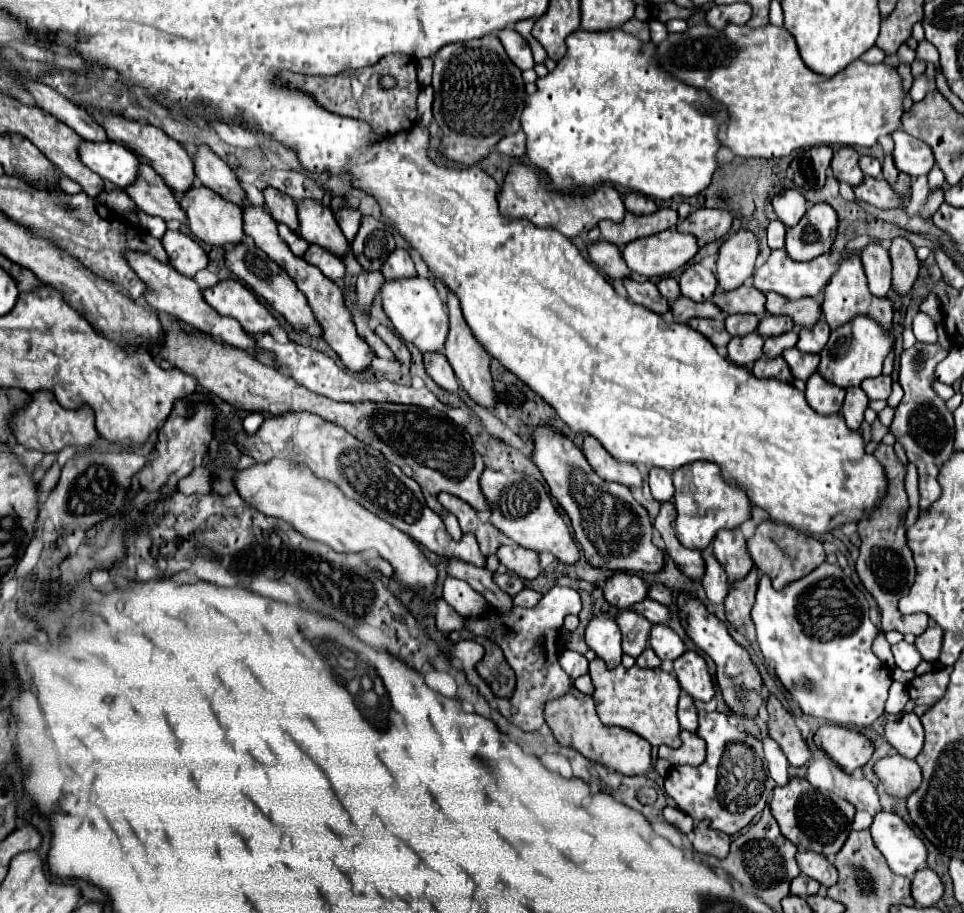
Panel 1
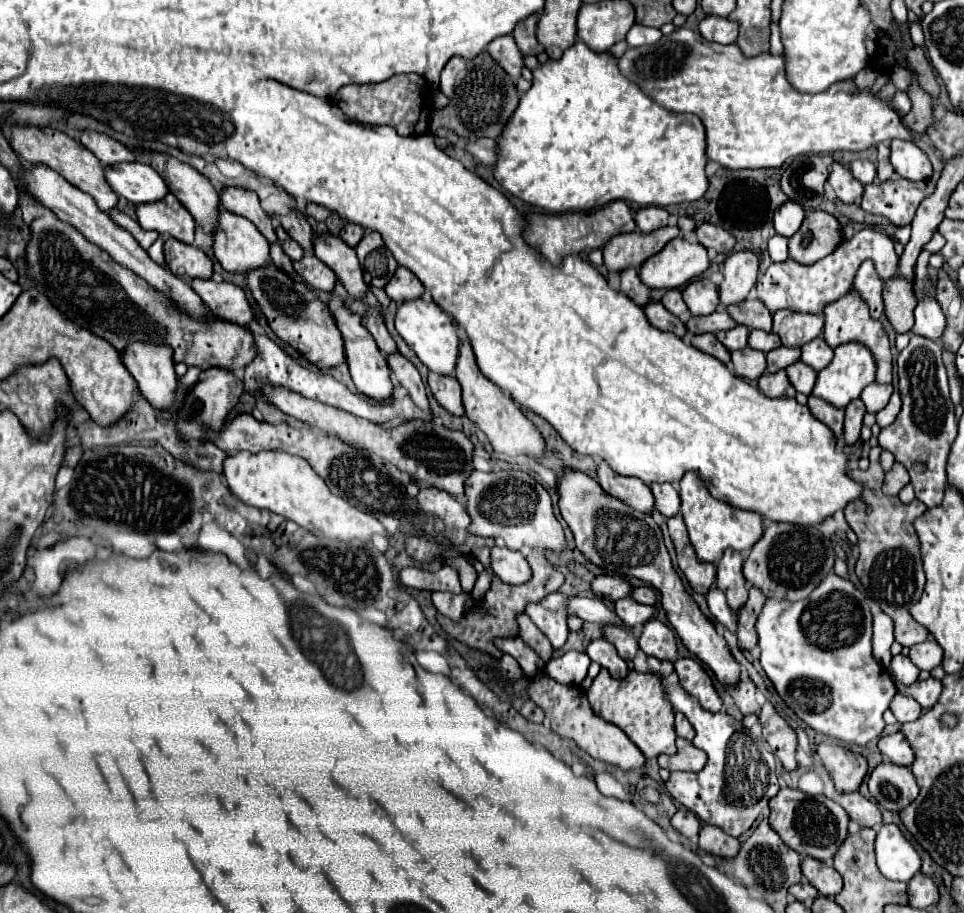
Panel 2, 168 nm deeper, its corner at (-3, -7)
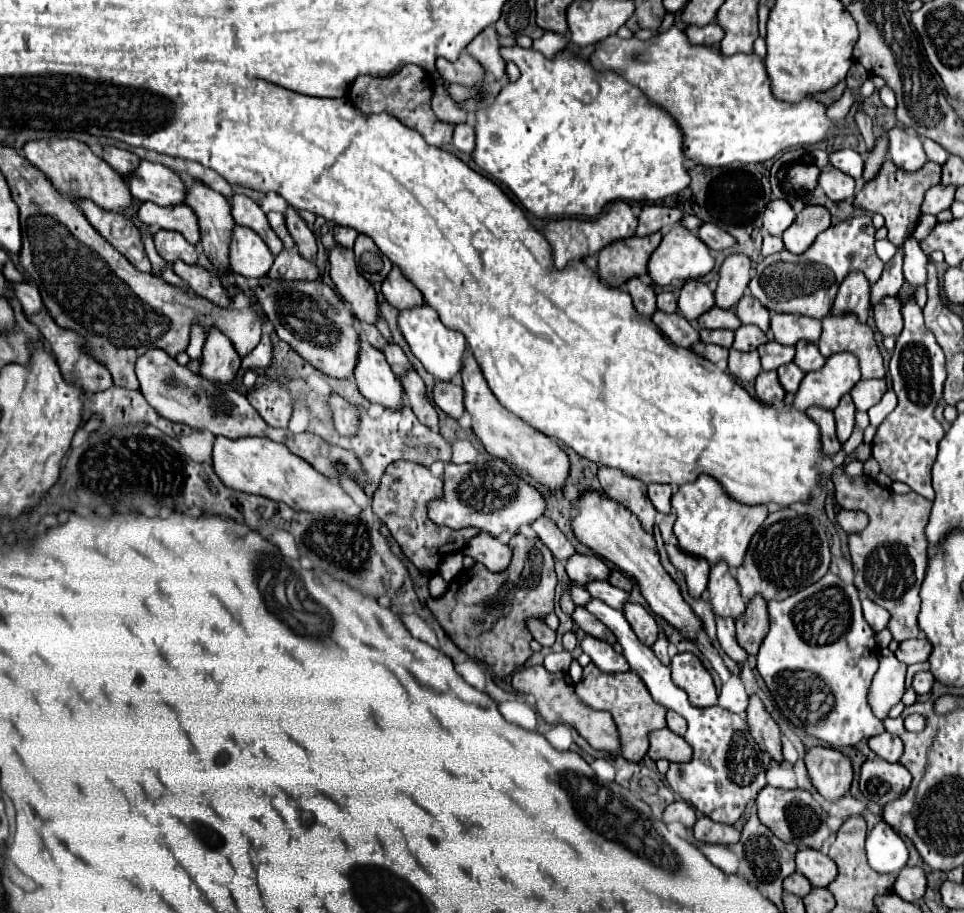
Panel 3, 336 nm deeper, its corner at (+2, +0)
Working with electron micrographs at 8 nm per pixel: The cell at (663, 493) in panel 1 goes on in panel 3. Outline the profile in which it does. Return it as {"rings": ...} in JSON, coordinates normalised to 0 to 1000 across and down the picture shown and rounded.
{"rings":[[[682,529],[673,531],[673,547],[684,562],[696,560],[696,542],[698,542],[698,533],[694,531],[682,531]]]}

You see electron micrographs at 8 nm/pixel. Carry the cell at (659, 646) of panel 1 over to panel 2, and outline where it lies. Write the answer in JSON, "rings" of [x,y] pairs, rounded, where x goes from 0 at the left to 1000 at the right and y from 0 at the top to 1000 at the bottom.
{"rings":[[[674,679],[668,683],[662,705],[664,705],[664,712],[668,712],[672,719],[678,719],[683,723],[699,725],[703,721],[701,697],[685,679]]]}

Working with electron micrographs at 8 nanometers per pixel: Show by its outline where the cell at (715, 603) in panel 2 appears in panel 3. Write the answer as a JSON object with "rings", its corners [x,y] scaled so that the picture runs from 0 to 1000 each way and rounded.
{"rings":[[[744,676],[744,702],[746,702],[748,711],[750,711],[762,726],[773,726],[773,724],[775,724],[773,711],[769,711],[767,704],[762,702],[762,680],[760,680],[760,678]]]}

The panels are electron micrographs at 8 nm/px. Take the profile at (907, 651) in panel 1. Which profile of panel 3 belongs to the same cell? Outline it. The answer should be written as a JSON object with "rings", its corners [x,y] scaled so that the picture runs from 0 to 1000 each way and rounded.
{"rings":[[[914,711],[912,733],[901,752],[901,772],[908,785],[918,788],[922,777],[935,768],[939,759],[939,735],[941,731],[922,711]]]}

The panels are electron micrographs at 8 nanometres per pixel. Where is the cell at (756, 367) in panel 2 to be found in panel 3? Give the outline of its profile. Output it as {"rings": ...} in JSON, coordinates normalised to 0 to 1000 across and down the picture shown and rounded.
{"rings":[[[756,382],[756,409],[769,417],[781,419],[785,415],[785,411],[789,409],[787,387],[785,384],[769,387],[762,382]]]}

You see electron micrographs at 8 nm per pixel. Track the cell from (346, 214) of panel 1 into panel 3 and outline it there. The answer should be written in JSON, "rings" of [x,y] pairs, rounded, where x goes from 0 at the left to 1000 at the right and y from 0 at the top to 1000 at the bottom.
{"rings":[[[352,246],[348,249],[348,264],[354,266],[356,271],[360,271],[360,273],[366,271],[370,257],[372,257],[372,255],[370,255],[368,251],[364,251],[364,249],[352,249]]]}

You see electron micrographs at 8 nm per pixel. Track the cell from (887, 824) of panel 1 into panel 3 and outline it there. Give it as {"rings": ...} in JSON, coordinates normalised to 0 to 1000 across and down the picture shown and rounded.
{"rings":[[[918,899],[908,904],[906,910],[899,915],[897,932],[899,932],[899,945],[910,956],[930,958],[941,947],[943,941],[937,919]]]}

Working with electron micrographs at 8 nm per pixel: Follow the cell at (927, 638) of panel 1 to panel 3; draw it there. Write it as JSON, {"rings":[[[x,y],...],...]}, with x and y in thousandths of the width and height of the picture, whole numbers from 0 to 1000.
{"rings":[[[951,698],[951,700],[941,700],[933,704],[933,711],[928,713],[930,722],[939,728],[947,728],[947,726],[957,726],[962,724],[962,720],[966,717],[966,706],[960,698]]]}

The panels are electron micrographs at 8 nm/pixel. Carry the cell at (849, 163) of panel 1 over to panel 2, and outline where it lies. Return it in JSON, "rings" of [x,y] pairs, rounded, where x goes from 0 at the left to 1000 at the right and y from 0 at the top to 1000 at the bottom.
{"rings":[[[869,177],[863,180],[859,202],[865,206],[869,219],[873,219],[873,221],[890,221],[896,210],[896,204],[882,191],[882,184],[876,180],[869,180]]]}

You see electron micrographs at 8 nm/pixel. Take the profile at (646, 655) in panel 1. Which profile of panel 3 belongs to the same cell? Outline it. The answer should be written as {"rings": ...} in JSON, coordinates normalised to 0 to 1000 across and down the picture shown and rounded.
{"rings":[[[684,691],[684,698],[682,698],[682,702],[677,704],[677,715],[684,720],[684,724],[688,726],[688,728],[694,728],[696,726],[696,720],[692,717],[692,706],[694,706],[694,702],[692,702],[692,698],[690,698],[690,693],[688,691]]]}

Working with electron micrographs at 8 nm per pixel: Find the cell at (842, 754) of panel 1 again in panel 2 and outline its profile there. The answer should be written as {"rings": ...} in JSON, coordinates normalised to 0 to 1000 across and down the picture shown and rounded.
{"rings":[[[865,813],[849,815],[846,824],[853,830],[857,843],[861,846],[869,867],[890,865],[896,850],[900,848],[900,832],[894,826],[882,824],[880,819]]]}

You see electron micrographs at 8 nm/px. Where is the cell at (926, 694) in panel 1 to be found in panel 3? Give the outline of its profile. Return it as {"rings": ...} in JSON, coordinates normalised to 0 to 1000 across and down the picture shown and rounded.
{"rings":[[[953,735],[953,737],[949,737],[949,742],[947,742],[947,755],[949,755],[951,761],[964,759],[966,752],[968,752],[968,748],[970,748],[970,746],[968,746],[966,735]]]}

